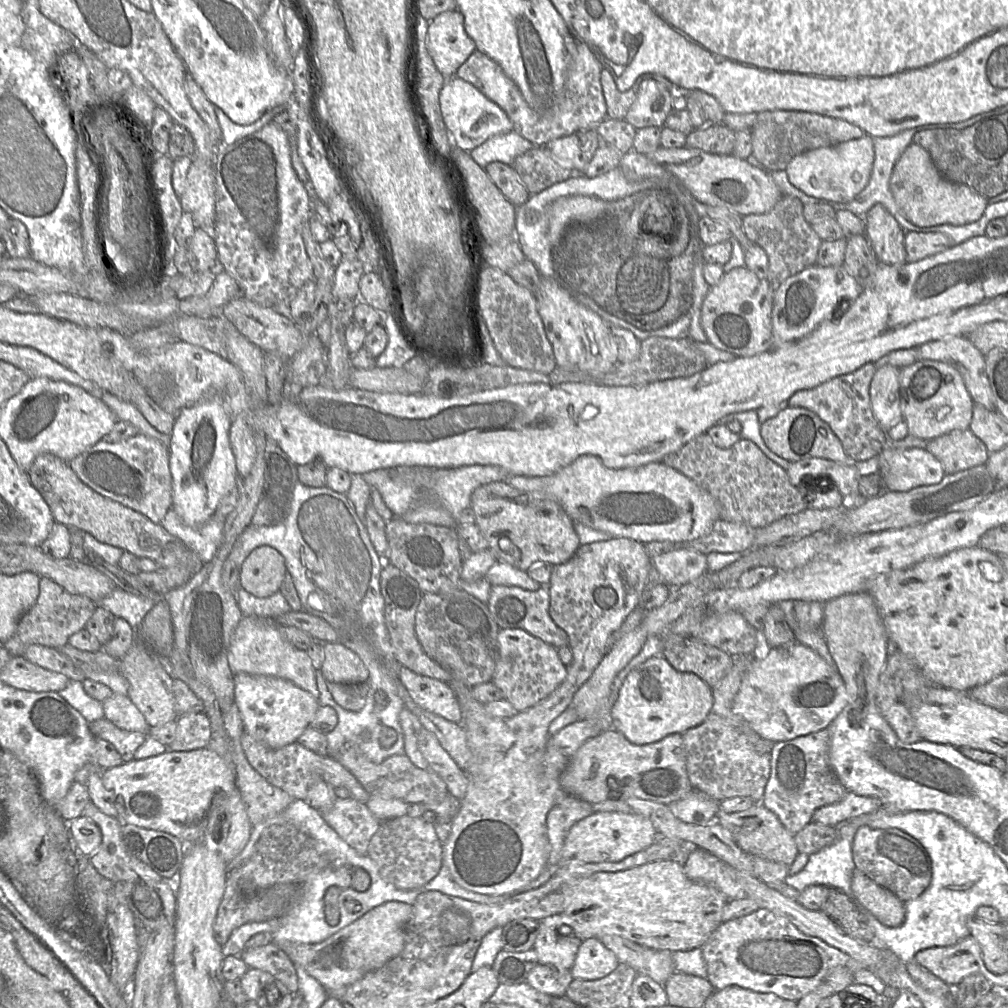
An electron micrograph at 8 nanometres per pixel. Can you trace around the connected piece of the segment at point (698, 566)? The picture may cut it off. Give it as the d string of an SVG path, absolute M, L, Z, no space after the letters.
M679 548L651 558L663 583L677 588L696 581L708 570L705 554L690 548Z

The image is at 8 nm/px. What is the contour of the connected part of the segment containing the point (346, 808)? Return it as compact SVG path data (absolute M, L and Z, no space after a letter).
M336 798L333 806L321 815L359 855L367 855L370 840L382 823L373 816L366 804L353 798Z

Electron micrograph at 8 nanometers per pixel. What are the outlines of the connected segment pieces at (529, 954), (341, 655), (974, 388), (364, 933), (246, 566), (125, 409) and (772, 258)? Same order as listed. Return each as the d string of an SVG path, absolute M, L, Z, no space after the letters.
M534 948L524 952L501 950L495 957L492 969L500 984L515 985L526 982L530 970L537 964Z
M339 641L324 644L321 673L328 683L364 683L369 671L360 657Z
M947 337L914 349L918 361L938 361L957 370L974 404L995 410L984 355L966 337Z
M386 902L320 943L284 942L278 946L288 955L295 967L303 967L327 991L343 988L382 967L401 953L405 945L405 926L412 912L413 907L410 904Z
M262 545L245 559L240 570L240 587L265 598L280 591L287 574L284 557L274 547Z
M104 392L101 399L111 409L118 421L133 424L137 428L138 434L159 440L168 447L170 435L162 434L151 426L132 403L123 401L108 392Z
M785 195L768 212L742 217L746 236L762 247L768 256L768 280L775 286L788 277L815 265L822 239L803 216L803 203L797 197Z

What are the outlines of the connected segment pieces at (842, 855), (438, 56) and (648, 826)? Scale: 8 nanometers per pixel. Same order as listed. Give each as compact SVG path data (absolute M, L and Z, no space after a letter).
M880 808L877 810L876 814L861 815L835 826L838 832L836 841L820 851L810 854L806 866L797 874L788 874L784 883L796 889L798 892L803 891L806 887L811 885L823 885L840 890L848 897L853 897L851 880L855 869L852 857L852 843L854 835L859 827L874 819L881 818L884 815L895 815L895 813L887 813Z
M455 9L442 12L428 21L427 50L436 68L445 77L453 77L476 50L475 42L464 29L464 17Z
M597 811L574 824L565 837L562 863L617 862L649 847L658 837L652 822L640 815Z

